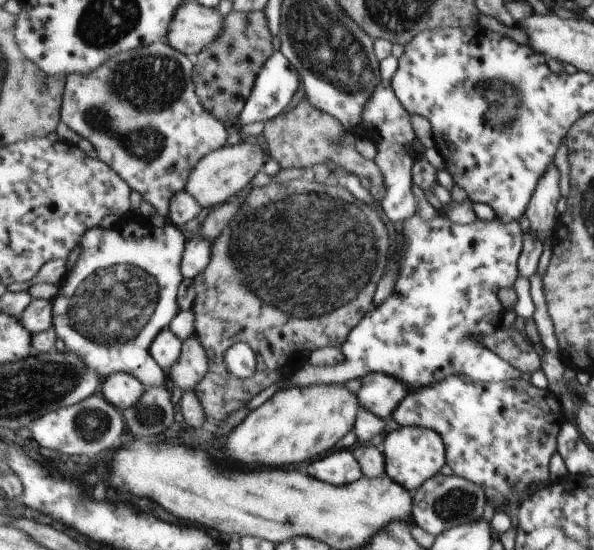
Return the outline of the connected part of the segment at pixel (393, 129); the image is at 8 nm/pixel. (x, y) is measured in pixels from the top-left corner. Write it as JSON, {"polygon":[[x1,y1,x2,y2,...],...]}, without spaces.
{"polygon":[[392,55,381,61,382,80,379,81,374,96,367,100,367,104,361,112,361,125,374,129,377,133,377,137,372,140,377,142,375,164,379,166,379,170,384,172,385,186,387,186,387,190,385,190,387,194,380,203,387,217,395,225,413,218,418,213,419,205,412,174,417,158,414,156,412,143,415,136,413,126,411,126,411,113,403,106,392,85,393,77,399,68,399,61,400,59]]}

